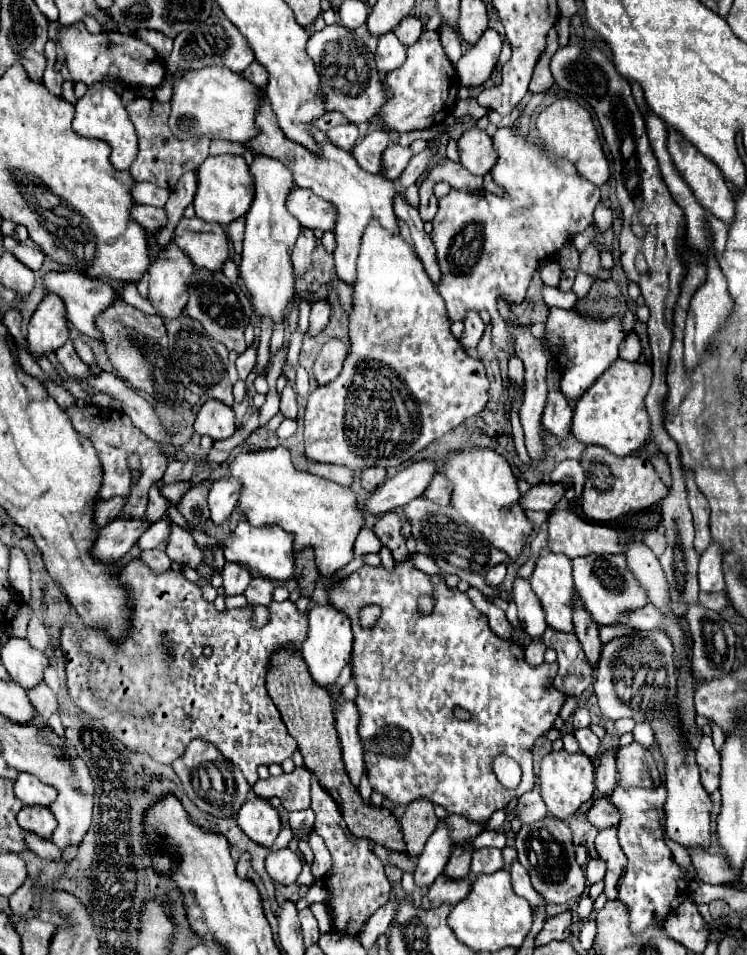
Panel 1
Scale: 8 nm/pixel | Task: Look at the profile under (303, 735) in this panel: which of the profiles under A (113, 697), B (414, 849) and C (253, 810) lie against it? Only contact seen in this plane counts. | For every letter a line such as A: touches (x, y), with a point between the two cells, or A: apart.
A: touches (271, 697)
B: touches (402, 835)
C: apart

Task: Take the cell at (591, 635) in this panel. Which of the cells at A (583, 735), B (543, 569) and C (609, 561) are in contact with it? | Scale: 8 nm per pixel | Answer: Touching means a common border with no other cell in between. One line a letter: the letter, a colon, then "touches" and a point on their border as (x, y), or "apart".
A: apart
B: touches (572, 613)
C: touches (586, 610)

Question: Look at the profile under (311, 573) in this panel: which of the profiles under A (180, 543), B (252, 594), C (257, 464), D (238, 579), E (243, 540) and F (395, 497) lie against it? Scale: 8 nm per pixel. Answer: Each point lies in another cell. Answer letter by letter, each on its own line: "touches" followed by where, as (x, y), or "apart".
A: apart
B: apart
C: touches (315, 557)
D: apart
E: touches (294, 565)
F: apart

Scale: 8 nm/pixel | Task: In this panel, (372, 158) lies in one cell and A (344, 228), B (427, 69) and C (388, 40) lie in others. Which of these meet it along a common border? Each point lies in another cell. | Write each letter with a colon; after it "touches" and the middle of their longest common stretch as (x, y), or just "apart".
A: touches (361, 167)
B: touches (388, 133)
C: apart

